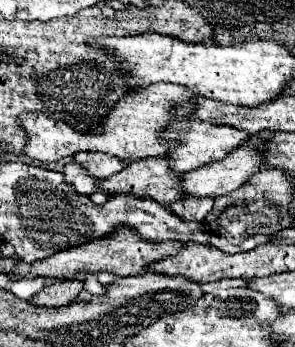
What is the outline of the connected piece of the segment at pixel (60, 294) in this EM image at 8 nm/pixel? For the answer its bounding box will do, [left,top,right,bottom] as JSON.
[29,280,83,306]

